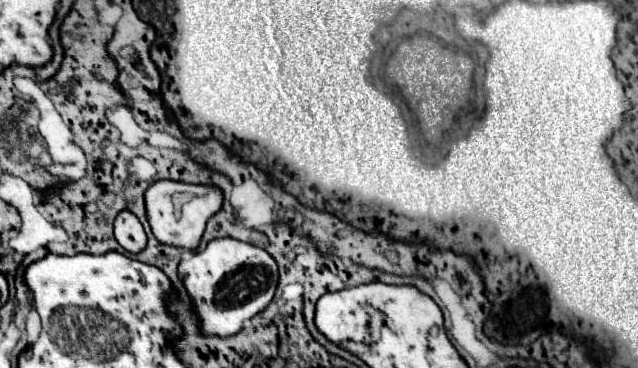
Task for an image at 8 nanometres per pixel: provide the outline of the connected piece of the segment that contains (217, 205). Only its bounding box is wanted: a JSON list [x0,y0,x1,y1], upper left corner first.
[145,181,223,249]

